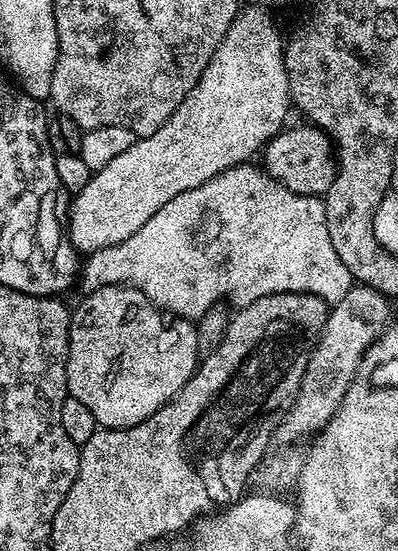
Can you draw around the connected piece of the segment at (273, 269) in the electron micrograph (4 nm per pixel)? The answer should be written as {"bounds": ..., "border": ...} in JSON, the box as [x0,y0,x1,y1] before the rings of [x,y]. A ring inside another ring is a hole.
{"bounds":[88,162,355,322],"border":[[[249,162],[236,164],[215,178],[181,192],[167,206],[159,206],[131,238],[92,253],[88,257],[92,283],[128,284],[130,288],[138,288],[161,311],[194,322],[222,303],[225,295],[229,295],[228,303],[234,309],[280,292],[306,292],[315,294],[327,305],[339,303],[355,281],[331,244],[324,199],[295,194],[272,180],[268,172],[253,166]]]}

